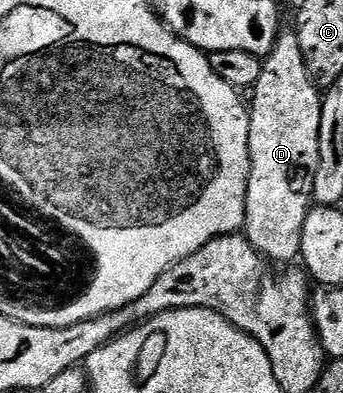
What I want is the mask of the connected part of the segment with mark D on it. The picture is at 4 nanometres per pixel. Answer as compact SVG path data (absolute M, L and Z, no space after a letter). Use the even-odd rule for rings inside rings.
M286 28L279 33L274 49L265 55L262 63L262 71L259 79L256 80L252 87L254 99L249 99L248 109L250 112L250 135L248 136L248 144L250 145L250 179L248 180L248 196L246 197L246 225L244 227L244 237L250 241L252 248L256 248L263 258L271 263L286 262L282 264L290 264L290 262L299 257L302 253L300 248L300 236L304 228L304 220L308 216L308 212L312 208L312 199L314 197L314 181L316 180L316 172L320 164L320 112L322 111L322 94L319 87L312 81L310 73L304 64L304 54L300 52L300 40L297 33L293 29Z

